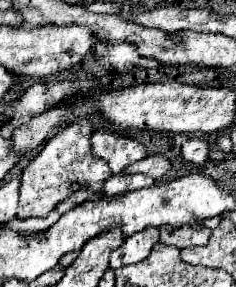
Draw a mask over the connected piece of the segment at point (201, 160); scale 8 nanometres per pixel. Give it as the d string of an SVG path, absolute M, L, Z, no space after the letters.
M188 139L184 145L182 145L182 157L184 161L188 163L194 163L194 165L204 165L210 161L210 143L204 141L204 139Z

